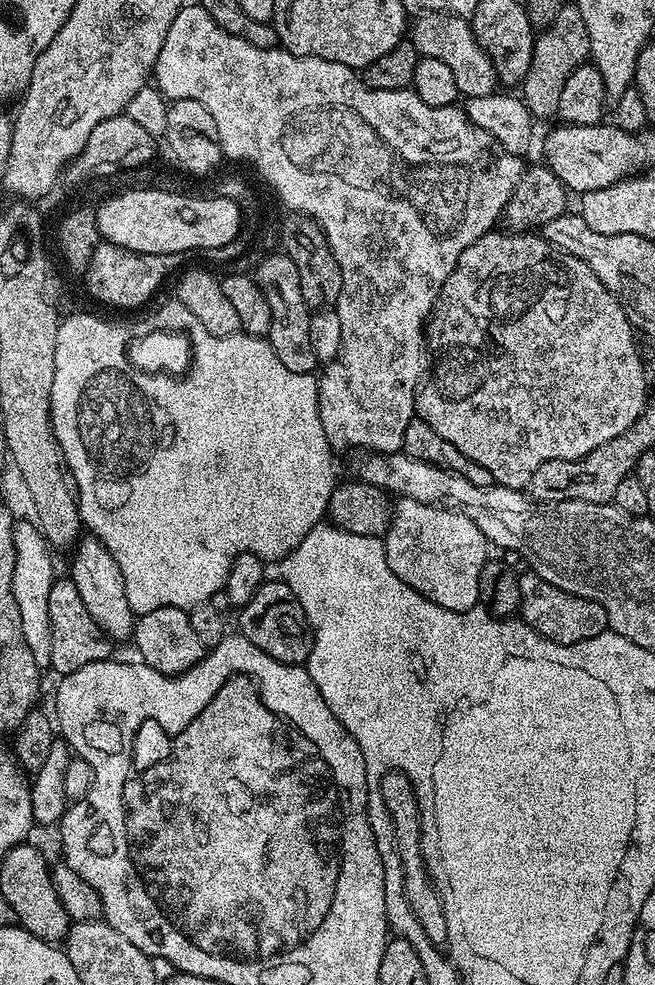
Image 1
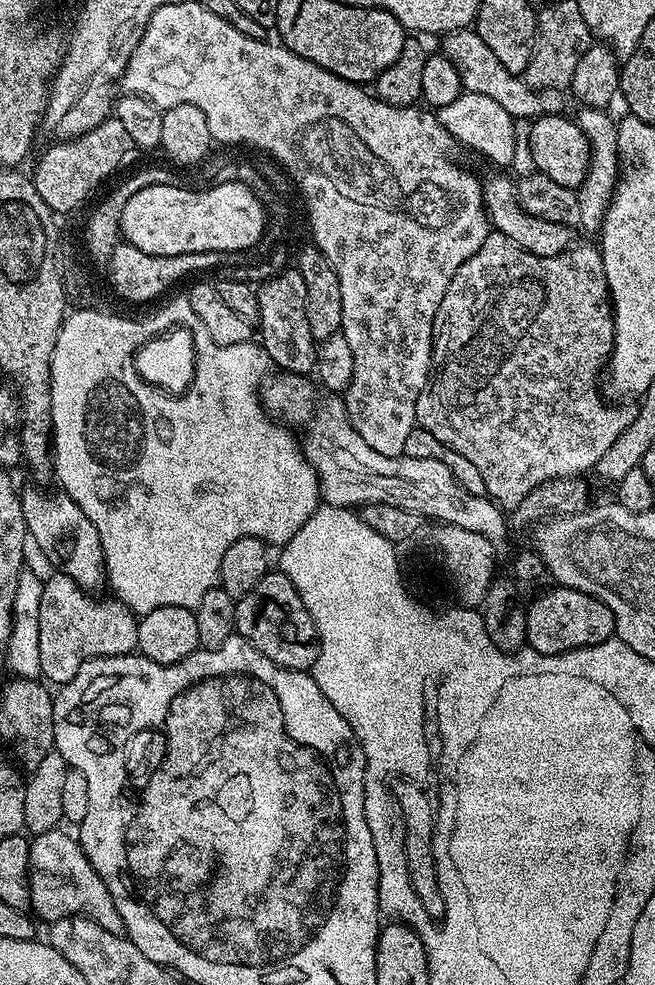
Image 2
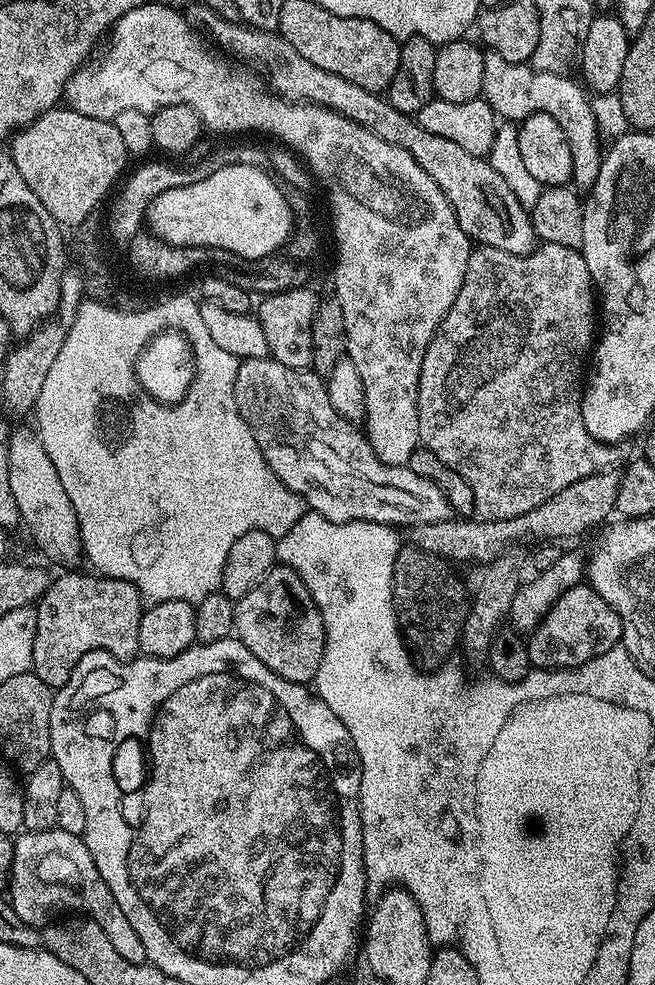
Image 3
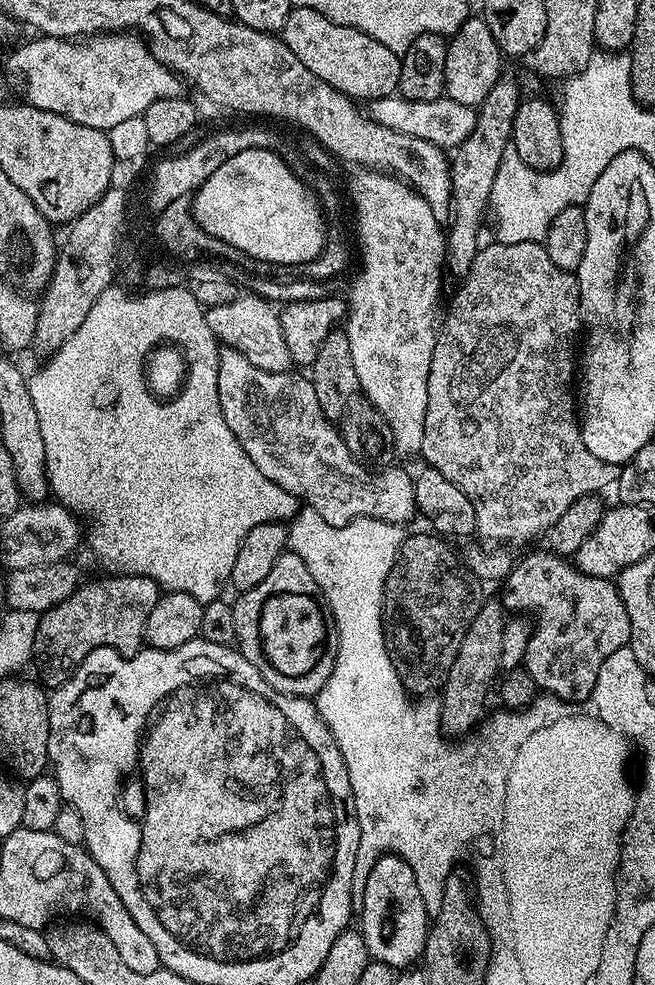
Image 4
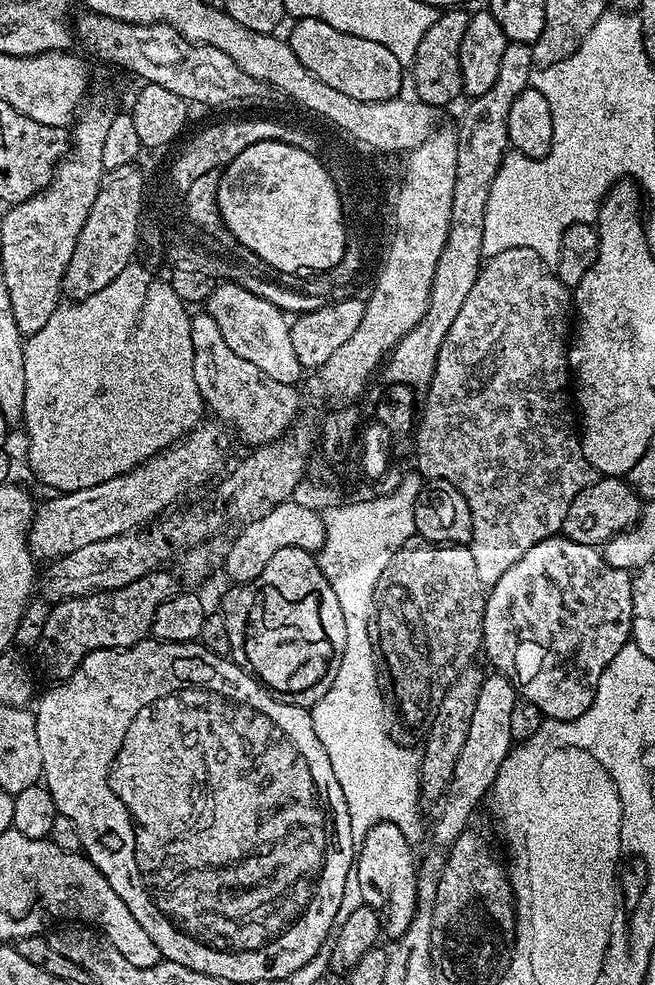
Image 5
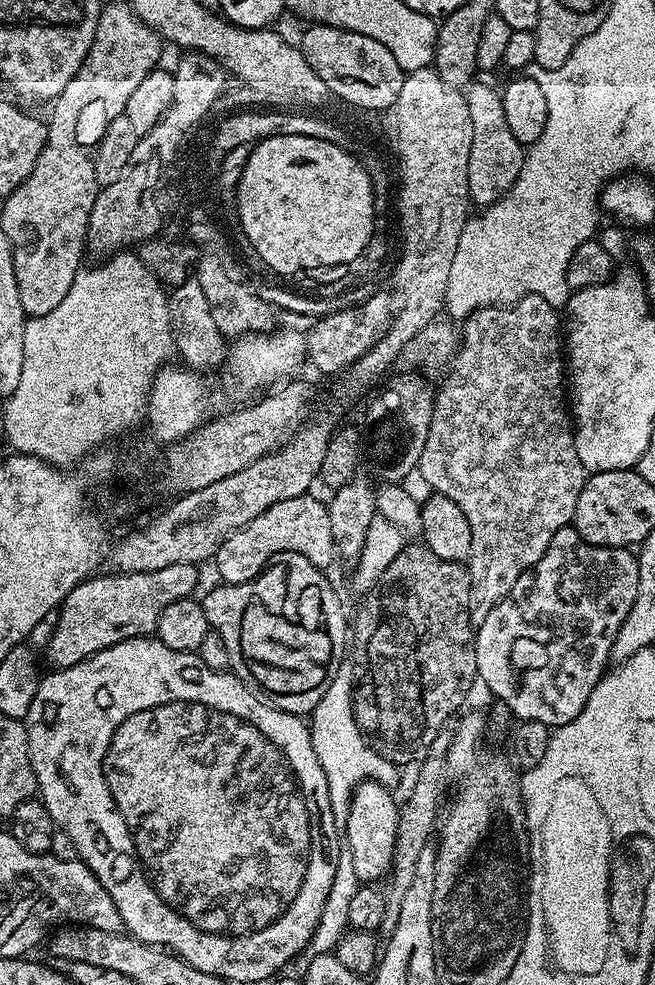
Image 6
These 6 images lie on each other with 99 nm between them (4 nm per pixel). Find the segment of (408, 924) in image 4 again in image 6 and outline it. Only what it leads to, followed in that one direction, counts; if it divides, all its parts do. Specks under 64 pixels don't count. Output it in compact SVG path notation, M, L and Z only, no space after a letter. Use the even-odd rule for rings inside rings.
M366 780L357 784L352 794L348 812L348 844L352 847L352 872L360 882L380 882L389 875L392 869L392 855L395 850L396 831L399 826L398 801L388 793L389 789L375 780Z

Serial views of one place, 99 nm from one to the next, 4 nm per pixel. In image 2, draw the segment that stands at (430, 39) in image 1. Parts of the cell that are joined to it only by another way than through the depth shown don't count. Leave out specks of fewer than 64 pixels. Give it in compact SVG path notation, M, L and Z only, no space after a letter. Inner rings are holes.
M471 27L459 28L447 33L443 40L442 55L450 58L450 62L454 62L454 66L462 78L465 92L482 94L493 102L498 102L498 106L502 106L502 110L506 110L506 114L510 114L520 122L523 120L528 122L538 116L550 116L565 111L565 93L563 91L554 88L545 92L533 90L525 82L523 76L510 74L510 70L506 70L506 66L502 66L502 62L498 62L497 56L490 50L490 46L486 46L486 42L482 42L480 35Z

